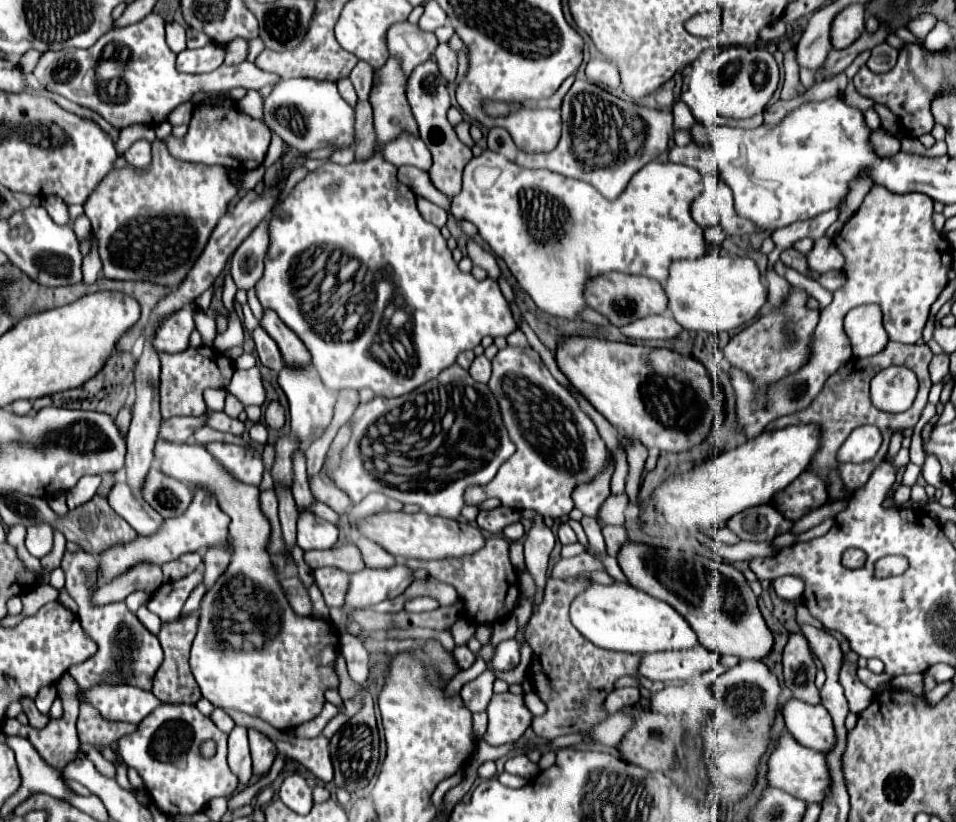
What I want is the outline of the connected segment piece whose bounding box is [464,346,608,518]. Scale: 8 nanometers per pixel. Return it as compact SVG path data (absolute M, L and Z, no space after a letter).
M506 346L504 350L500 350L492 360L492 378L488 380L488 388L500 406L502 422L512 442L516 444L516 454L500 466L492 482L484 486L468 486L468 490L464 492L464 504L480 504L486 498L498 498L504 506L514 510L534 510L542 516L552 518L568 516L574 508L574 486L580 482L590 482L608 456L606 444L600 438L594 422L578 408L578 402L572 398L572 394L554 380L554 376L548 372L544 362L532 348L522 350Z

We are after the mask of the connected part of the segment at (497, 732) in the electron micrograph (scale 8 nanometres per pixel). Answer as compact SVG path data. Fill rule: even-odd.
M494 694L488 708L488 730L484 740L492 746L516 742L532 724L532 712L524 704L524 694Z

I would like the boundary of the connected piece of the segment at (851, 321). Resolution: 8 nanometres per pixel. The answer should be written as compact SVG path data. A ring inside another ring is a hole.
M866 304L848 312L846 334L850 338L853 357L864 358L879 353L888 343L880 306Z

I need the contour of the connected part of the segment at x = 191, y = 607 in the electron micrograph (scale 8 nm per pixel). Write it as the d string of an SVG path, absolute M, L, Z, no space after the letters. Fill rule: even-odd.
M200 584L192 594L190 594L190 598L188 598L188 602L184 604L184 608L182 608L182 614L180 614L180 618L184 618L184 616L188 616L190 612L194 614L196 610L198 610L198 606L200 606L200 600L202 600L202 596L204 596L204 592L206 592L206 588Z

